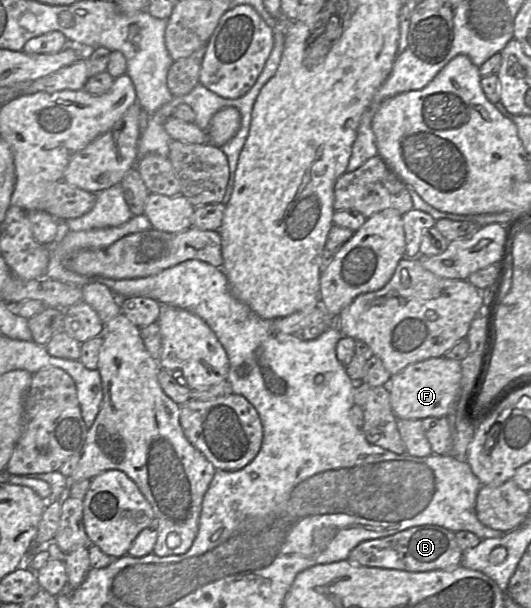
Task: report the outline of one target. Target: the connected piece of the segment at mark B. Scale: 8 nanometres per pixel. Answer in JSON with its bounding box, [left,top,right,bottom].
[348,525,463,572]

